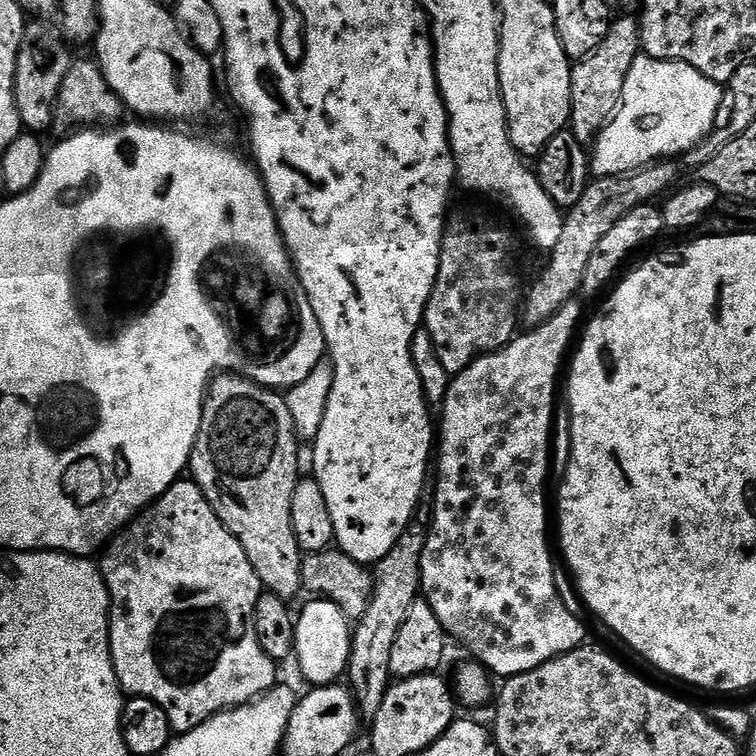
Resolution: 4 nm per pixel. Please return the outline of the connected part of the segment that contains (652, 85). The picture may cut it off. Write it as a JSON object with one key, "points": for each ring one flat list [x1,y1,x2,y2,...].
{"points":[[643,54,636,57,634,66,630,66,630,70,626,74,626,82,624,89,620,95,620,106,616,109,616,115,600,129,595,141,594,147,590,152,590,168,597,177,602,176,619,176,627,174,649,162,655,162,661,158,676,158,676,155,687,154,708,135,716,126,716,115,718,114,718,106,724,97,724,88,721,85,715,84,710,78,706,78,706,74,702,74,698,70,694,70,694,66,690,66,681,60,655,60]]}

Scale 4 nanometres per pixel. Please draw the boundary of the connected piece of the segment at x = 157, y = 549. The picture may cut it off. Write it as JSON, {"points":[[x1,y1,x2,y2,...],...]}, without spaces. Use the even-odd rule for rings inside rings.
{"points":[[181,478,164,491,153,504,149,504,139,516,124,525,115,536,109,539,103,549,104,557,98,560,100,573,108,587,110,601,110,615,108,617,108,645,112,648,112,665,121,689,129,697,141,696,150,698,162,710,166,710,166,718,170,722,173,733,183,734,194,730,202,722,206,722,218,712,225,712,227,708,237,708,257,700,278,683,276,677,277,661,268,657,266,650,258,646,258,634,254,634,254,606,258,606,258,598,262,585,250,558,246,558,246,550,238,542,238,538,218,518,212,509,212,503,205,498,202,490,191,478]]}

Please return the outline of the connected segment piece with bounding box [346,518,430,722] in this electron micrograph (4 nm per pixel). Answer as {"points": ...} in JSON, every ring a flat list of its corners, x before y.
{"points":[[413,518,408,523,406,530,402,530,402,538,390,546,390,554,386,554,386,558,379,560,371,569,370,606,366,606,366,614,362,614,362,618,354,624,346,684,356,699,361,717,368,722,378,714,378,706,382,706,382,698,386,698,386,690,393,679,390,674,390,653,394,651,394,638,398,638,398,630,402,630,402,622,406,622,410,606,414,606,421,595,422,550,428,541,430,524,427,519,420,519]]}

